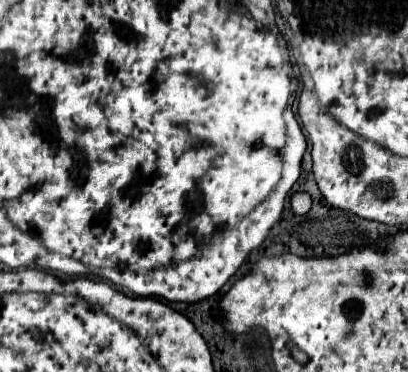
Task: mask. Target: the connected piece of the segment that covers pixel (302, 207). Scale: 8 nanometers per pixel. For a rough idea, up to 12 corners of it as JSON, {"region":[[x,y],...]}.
{"region":[[295,193],[291,209],[297,215],[309,213],[309,193]]}

